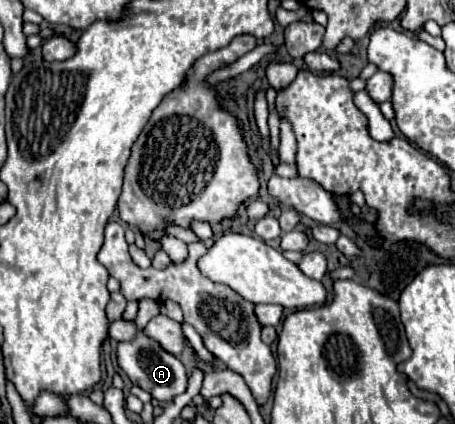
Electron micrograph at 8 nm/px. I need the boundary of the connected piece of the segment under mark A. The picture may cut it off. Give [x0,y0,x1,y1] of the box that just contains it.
[117,300,187,402]

